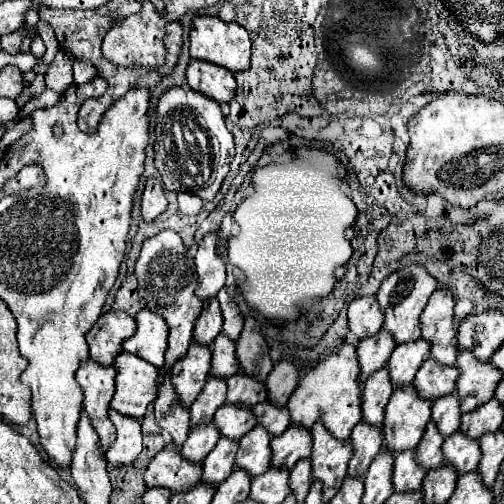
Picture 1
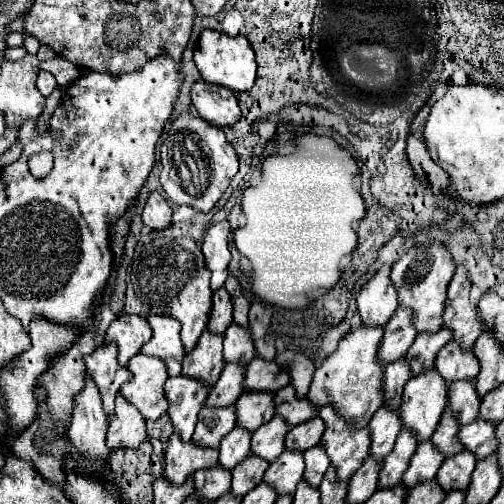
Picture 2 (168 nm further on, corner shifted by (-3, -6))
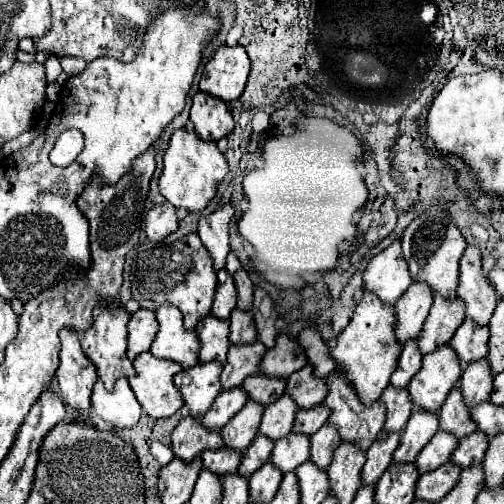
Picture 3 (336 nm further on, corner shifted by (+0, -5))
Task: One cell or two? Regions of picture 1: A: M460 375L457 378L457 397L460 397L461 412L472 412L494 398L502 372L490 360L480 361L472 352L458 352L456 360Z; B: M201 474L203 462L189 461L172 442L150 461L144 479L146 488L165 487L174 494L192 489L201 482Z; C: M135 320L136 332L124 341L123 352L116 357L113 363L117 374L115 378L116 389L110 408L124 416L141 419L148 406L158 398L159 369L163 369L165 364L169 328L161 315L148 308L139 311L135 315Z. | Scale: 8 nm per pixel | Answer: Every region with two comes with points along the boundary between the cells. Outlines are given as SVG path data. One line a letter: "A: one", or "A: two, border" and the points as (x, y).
A: one
B: one
C: two, border (123, 352), (132, 352), (151, 362), (158, 369)

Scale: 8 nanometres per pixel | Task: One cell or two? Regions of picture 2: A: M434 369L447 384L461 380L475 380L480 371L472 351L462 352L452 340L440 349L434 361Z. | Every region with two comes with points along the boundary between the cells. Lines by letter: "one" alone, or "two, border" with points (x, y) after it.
A: one

